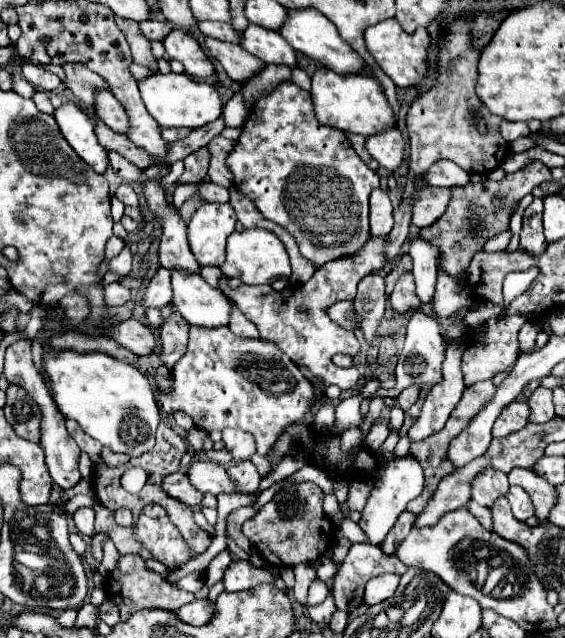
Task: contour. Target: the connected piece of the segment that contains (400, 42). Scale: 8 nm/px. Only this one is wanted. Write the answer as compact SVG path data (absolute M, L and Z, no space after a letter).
M387 19L379 25L373 25L365 31L365 43L367 49L371 51L371 55L377 59L377 63L381 65L381 69L393 79L393 83L397 87L413 87L419 85L421 79L427 75L427 59L429 59L429 45L431 35L427 29L417 29L413 35L403 31L401 25L395 19Z

